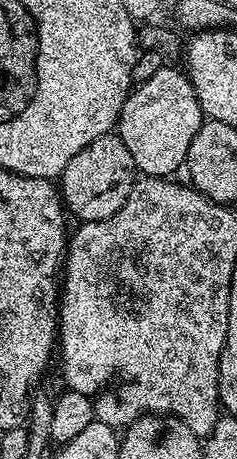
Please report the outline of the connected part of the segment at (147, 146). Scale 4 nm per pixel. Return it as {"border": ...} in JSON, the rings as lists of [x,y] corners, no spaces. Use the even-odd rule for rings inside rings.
{"border":[[[163,67],[128,94],[120,112],[118,135],[143,176],[171,178],[187,162],[190,143],[205,120],[187,72]]]}

